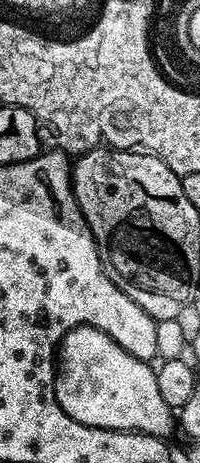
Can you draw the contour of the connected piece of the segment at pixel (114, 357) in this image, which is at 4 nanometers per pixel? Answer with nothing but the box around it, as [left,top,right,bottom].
[56,325,174,438]

